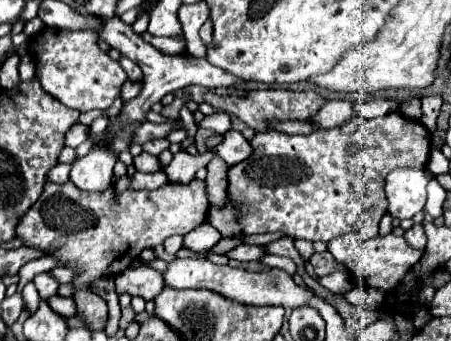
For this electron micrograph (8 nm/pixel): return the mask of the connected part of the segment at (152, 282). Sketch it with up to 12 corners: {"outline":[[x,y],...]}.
{"outline":[[140,265],[116,275],[116,293],[154,299],[162,273]]}

